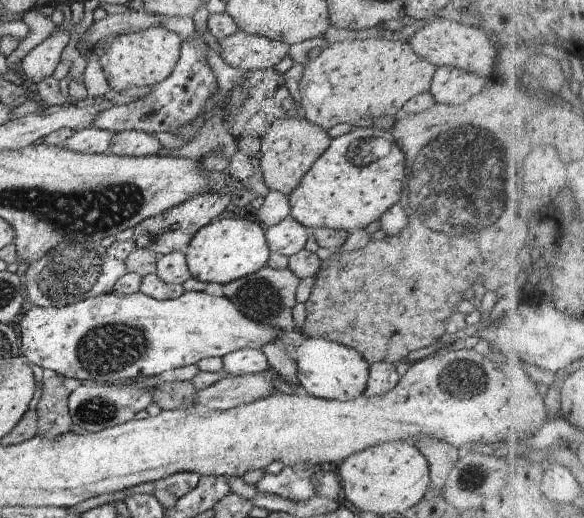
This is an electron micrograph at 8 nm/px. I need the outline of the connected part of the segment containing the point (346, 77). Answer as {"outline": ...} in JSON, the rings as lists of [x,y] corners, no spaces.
{"outline":[[[383,37],[345,39],[322,49],[313,62],[307,62],[299,84],[302,96],[301,105],[305,108],[307,120],[326,130],[337,124],[354,123],[365,116],[367,118],[373,118],[373,116],[396,118],[408,100],[430,90],[435,72],[436,67],[418,56],[410,47],[409,42],[386,40]]]}

